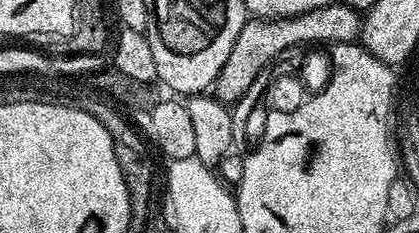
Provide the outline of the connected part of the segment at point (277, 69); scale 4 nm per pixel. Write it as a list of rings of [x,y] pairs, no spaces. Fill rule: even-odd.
[[[326,44],[321,49],[311,49],[314,50],[311,54],[306,50],[309,49],[305,45],[284,48],[284,52],[280,52],[280,56],[276,56],[270,61],[270,65],[262,69],[262,73],[254,81],[249,95],[238,99],[236,126],[239,131],[251,130],[251,143],[257,144],[266,139],[266,134],[270,130],[270,118],[278,118],[282,114],[298,114],[298,110],[302,110],[302,106],[310,106],[310,102],[314,102],[314,98],[322,98],[322,94],[326,94],[326,90],[330,90],[330,85],[334,82],[334,74],[338,74],[338,62],[334,62],[332,45]],[[318,50],[322,50],[322,54]],[[305,66],[314,70],[310,74],[310,88],[290,102],[289,96],[286,95],[286,85],[289,84],[290,78],[296,77]]]

